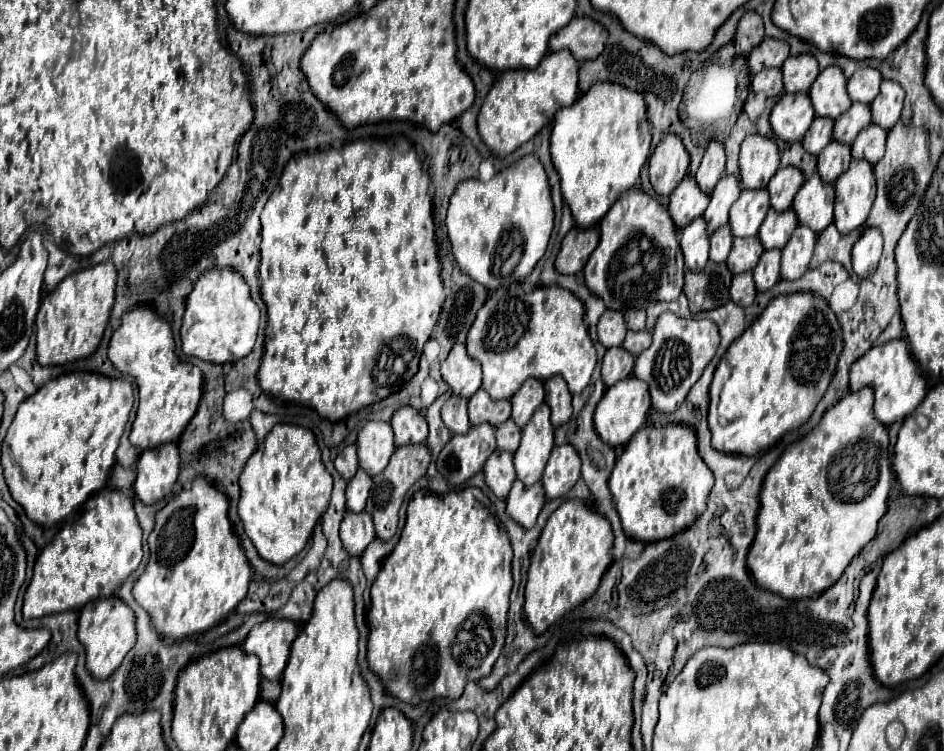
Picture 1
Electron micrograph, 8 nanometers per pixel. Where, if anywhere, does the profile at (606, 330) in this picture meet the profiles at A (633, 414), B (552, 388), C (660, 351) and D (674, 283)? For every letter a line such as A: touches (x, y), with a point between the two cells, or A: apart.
A: apart
B: apart
C: apart
D: touches (615, 309)

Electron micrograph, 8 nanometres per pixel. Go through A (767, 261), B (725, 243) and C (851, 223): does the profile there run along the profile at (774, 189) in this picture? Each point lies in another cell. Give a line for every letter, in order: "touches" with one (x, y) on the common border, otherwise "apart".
A: apart
B: apart
C: apart

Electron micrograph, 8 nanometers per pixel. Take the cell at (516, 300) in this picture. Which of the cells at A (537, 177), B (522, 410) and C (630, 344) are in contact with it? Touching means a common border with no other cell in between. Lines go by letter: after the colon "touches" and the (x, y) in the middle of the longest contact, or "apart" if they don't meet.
A: touches (505, 285)
B: touches (524, 382)
C: apart

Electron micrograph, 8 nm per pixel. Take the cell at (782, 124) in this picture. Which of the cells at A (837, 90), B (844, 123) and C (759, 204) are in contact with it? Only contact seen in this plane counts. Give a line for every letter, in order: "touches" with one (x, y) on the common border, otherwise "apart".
A: touches (811, 105)
B: apart
C: apart

